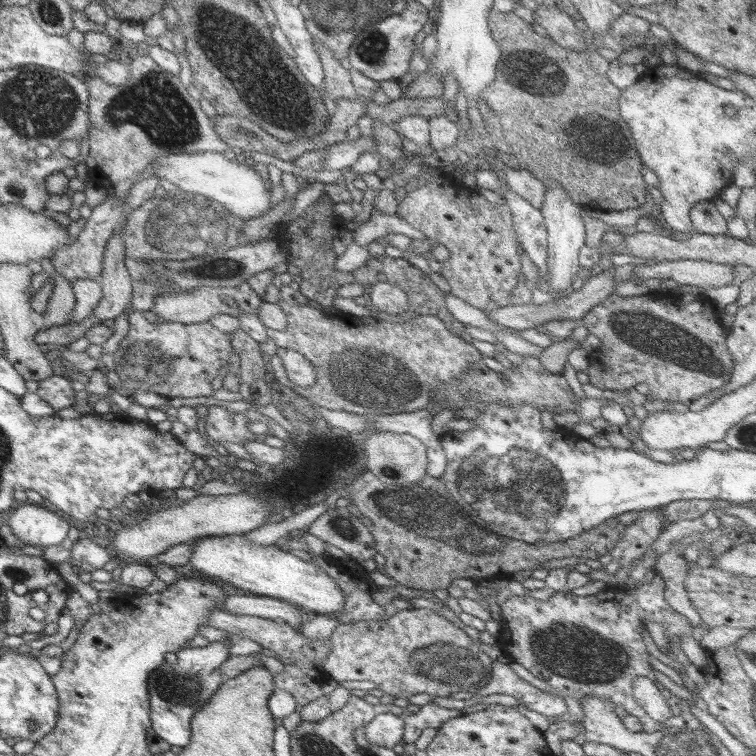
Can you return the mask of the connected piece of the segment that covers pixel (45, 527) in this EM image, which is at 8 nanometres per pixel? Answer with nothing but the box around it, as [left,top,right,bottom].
[6,502,73,548]

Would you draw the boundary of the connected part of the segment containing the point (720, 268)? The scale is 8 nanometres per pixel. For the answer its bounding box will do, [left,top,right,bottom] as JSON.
[632,260,734,291]

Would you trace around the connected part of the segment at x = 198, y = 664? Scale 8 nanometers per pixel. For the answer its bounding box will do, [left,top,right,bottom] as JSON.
[148,636,231,748]

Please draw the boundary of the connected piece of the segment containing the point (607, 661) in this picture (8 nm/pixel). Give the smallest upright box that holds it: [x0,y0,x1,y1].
[501,572,705,733]

